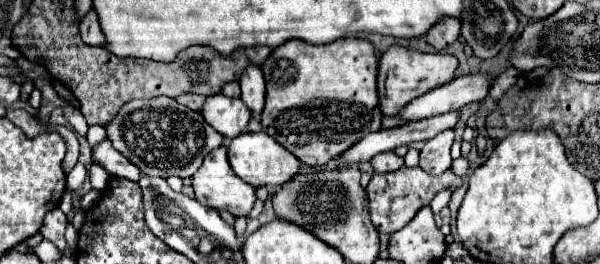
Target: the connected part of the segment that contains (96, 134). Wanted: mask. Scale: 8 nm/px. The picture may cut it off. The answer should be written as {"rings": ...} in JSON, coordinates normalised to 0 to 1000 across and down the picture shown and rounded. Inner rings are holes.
{"rings":[[[150,477],[145,500],[145,534],[152,561],[178,527],[177,492],[172,477]]]}

